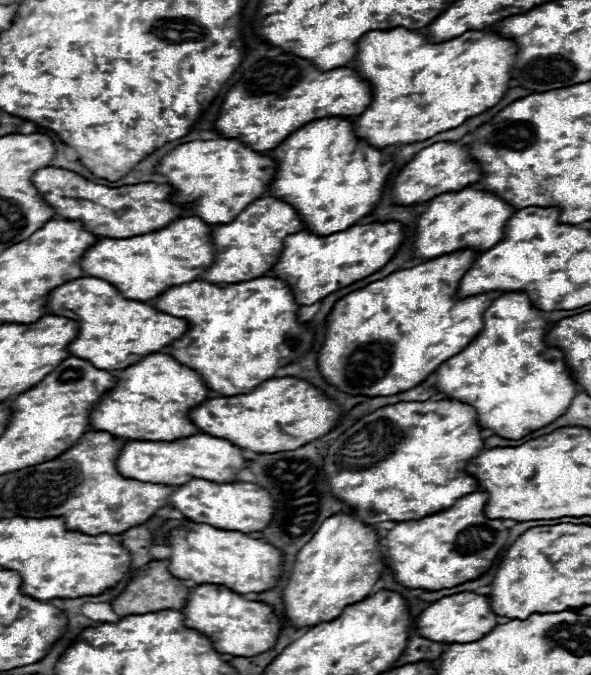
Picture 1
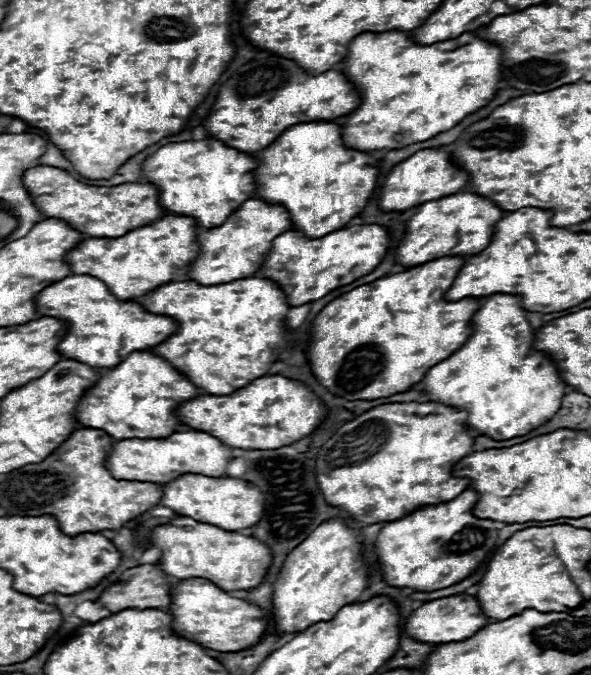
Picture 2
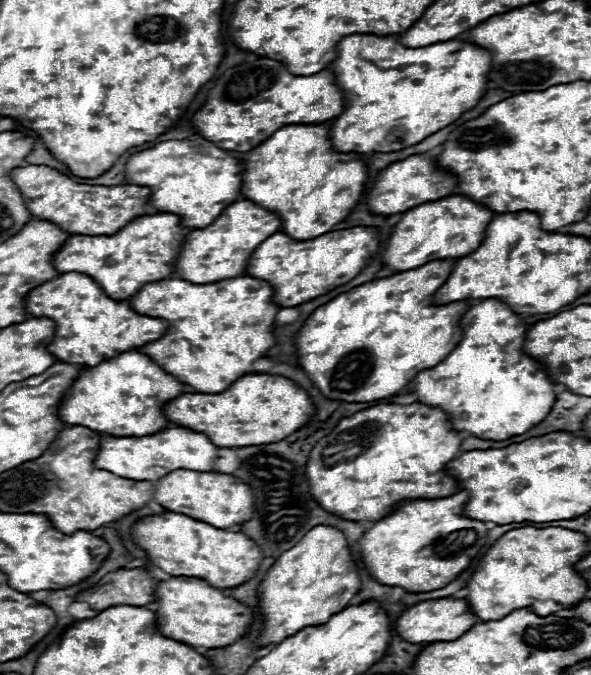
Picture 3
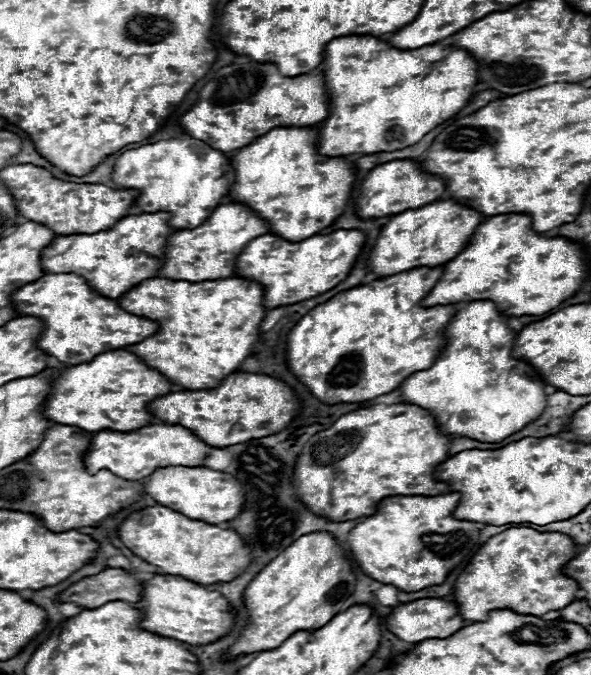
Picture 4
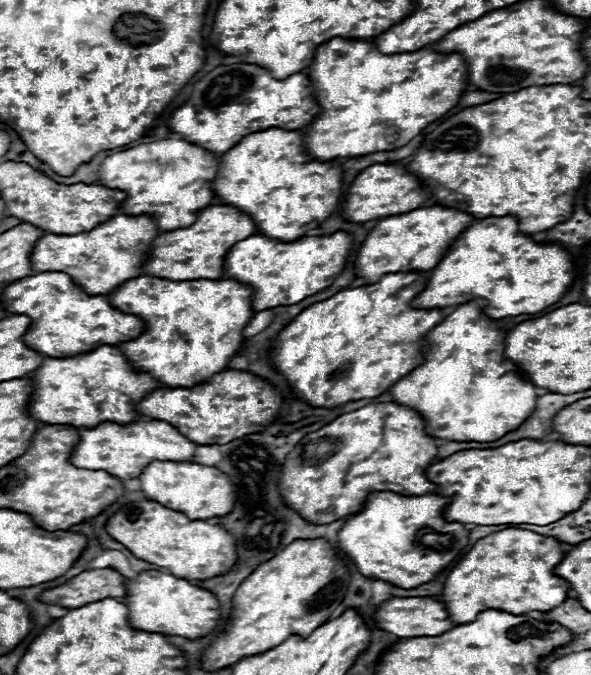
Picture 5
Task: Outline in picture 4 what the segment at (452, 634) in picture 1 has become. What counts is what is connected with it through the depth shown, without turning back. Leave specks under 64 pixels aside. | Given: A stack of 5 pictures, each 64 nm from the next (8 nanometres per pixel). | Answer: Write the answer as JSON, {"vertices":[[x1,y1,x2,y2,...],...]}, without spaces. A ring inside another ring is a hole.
{"vertices":[[422,598,408,604,400,604,394,608,394,612,386,618,386,626,392,634,396,634,404,642,422,642,426,638,448,638,450,634,456,634,462,626,468,622,458,614,458,604,442,598]]}

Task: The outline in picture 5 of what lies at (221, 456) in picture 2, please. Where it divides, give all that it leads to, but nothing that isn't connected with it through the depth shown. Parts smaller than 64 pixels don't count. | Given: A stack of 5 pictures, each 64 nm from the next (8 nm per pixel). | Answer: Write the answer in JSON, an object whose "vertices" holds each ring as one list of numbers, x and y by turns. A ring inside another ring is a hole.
{"vertices":[[140,420,128,426,102,422,96,428,80,428,80,444,72,454,72,462,84,470,106,470,122,480,132,480,138,478,142,466,154,462,154,458,162,458,162,462,194,462,196,448,196,442,162,420]]}

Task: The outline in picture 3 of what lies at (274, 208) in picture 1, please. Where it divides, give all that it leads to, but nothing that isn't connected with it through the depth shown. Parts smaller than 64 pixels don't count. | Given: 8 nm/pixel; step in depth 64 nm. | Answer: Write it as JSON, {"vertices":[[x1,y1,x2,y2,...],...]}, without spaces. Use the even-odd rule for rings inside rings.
{"vertices":[[238,200,236,204,226,208,214,224,200,230,192,230,186,236,184,250,176,264,176,274,182,276,182,280,194,284,210,284,244,276,248,260,254,254,254,250,266,238,270,238,280,230,282,230,282,220,278,218,278,214,270,214,268,210,262,210,262,206,254,206,254,202]]}

